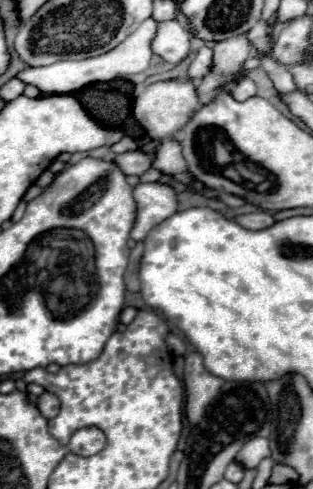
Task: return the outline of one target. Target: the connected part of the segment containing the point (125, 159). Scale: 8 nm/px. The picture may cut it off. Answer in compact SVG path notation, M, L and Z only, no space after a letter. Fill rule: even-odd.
M142 150L124 152L120 156L114 156L114 162L120 166L120 170L124 174L136 174L136 176L142 176L146 170L150 170L152 168L152 160L154 160L154 152L146 154Z

